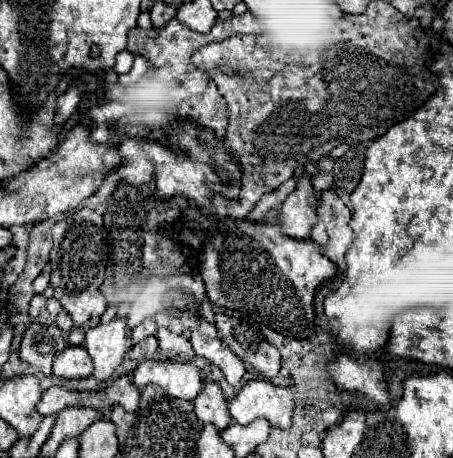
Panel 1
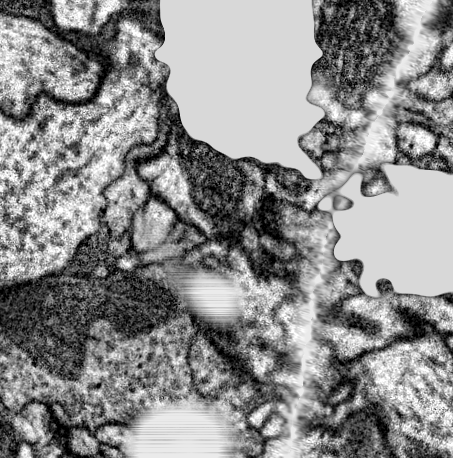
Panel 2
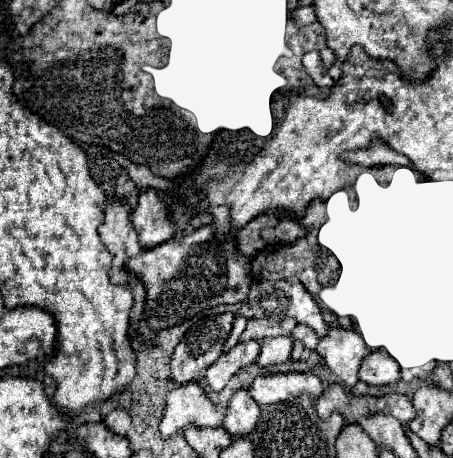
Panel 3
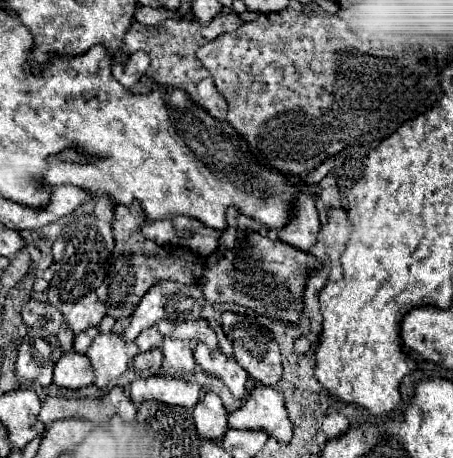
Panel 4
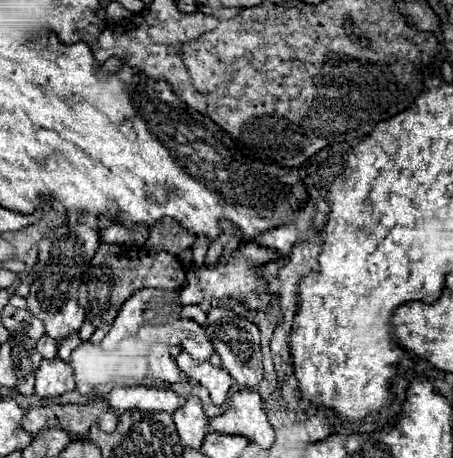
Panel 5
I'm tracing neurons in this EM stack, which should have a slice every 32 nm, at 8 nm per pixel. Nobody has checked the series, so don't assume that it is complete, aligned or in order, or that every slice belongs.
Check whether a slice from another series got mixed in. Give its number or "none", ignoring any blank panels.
none

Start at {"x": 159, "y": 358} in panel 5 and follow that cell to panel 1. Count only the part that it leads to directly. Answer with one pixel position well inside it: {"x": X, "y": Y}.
{"x": 173, "y": 345}

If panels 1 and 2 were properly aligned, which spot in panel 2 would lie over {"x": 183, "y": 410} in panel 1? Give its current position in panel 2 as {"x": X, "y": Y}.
{"x": 321, "y": 74}

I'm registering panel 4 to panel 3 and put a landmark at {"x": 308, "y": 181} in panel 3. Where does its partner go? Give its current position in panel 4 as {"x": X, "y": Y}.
{"x": 144, "y": 181}

